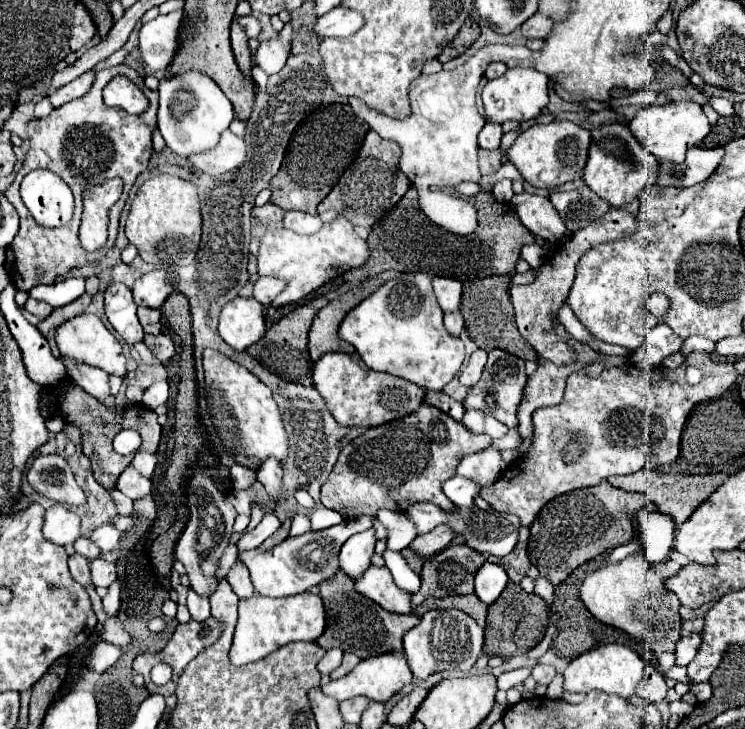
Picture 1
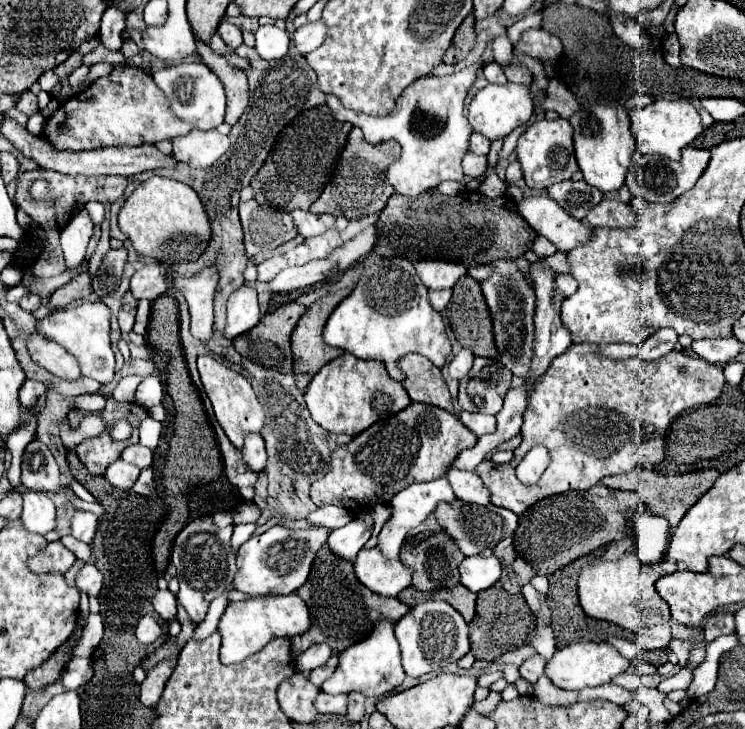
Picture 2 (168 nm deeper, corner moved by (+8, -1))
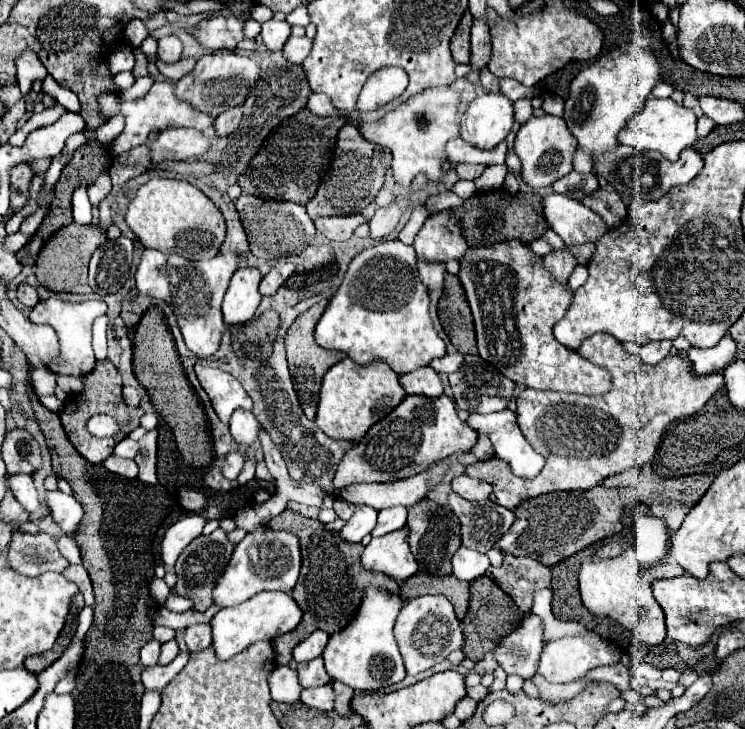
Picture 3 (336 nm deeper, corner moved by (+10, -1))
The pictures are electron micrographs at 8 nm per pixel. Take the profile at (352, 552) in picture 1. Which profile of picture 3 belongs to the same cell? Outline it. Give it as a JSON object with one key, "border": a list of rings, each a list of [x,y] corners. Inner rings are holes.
{"border":[[[358,505],[352,519],[342,527],[340,537],[346,543],[360,543],[364,539],[364,535],[372,533],[372,529],[376,527],[376,511],[372,507],[366,505]]]}

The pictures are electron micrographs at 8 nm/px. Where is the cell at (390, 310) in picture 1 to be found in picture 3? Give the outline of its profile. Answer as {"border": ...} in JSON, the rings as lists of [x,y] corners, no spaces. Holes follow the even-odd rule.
{"border":[[[398,239],[380,241],[352,259],[340,289],[316,325],[316,343],[324,349],[344,351],[360,365],[382,359],[398,375],[410,373],[446,355],[446,343],[432,325],[428,303],[428,289],[418,277],[414,247]]]}

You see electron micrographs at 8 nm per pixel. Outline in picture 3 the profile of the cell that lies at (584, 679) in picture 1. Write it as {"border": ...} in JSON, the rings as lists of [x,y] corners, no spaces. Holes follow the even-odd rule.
{"border":[[[586,633],[586,635],[554,639],[554,641],[546,643],[544,651],[542,651],[542,657],[540,657],[538,673],[544,679],[548,679],[550,683],[570,683],[570,681],[576,681],[576,679],[584,677],[588,671],[592,671],[596,667],[614,665],[618,661],[620,661],[620,651],[616,647],[612,647],[608,641],[600,639],[594,633]]]}

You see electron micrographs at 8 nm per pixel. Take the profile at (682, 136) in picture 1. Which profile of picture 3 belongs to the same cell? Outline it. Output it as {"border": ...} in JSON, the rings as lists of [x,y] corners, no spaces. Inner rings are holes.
{"border":[[[656,97],[646,99],[646,103],[634,113],[634,117],[626,123],[622,135],[618,137],[622,145],[636,147],[638,151],[658,151],[670,161],[676,161],[680,157],[680,151],[692,147],[696,139],[698,135],[694,111],[686,109],[684,105],[678,105],[672,99],[656,99]]]}

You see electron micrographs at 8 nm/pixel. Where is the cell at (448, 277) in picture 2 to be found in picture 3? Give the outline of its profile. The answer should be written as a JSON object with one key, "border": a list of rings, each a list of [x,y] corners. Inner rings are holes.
{"border":[[[446,211],[430,215],[416,235],[414,241],[416,257],[426,263],[446,263],[450,259],[458,261],[466,255],[466,243],[462,243],[462,235],[458,235],[458,227]]]}

